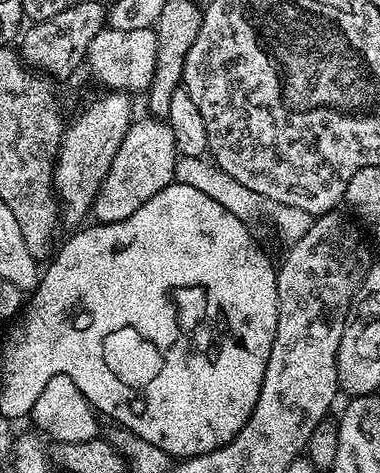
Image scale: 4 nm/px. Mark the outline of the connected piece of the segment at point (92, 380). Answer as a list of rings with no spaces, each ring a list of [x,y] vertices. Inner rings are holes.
[[[171,182],[125,220],[117,223],[97,222],[94,226],[77,230],[61,247],[59,244],[47,264],[49,267],[43,268],[36,290],[31,292],[30,298],[35,301],[38,313],[44,317],[40,327],[44,343],[52,343],[52,351],[60,351],[60,367],[68,367],[64,375],[78,385],[93,408],[101,416],[109,415],[123,430],[131,431],[151,445],[156,445],[171,457],[205,455],[226,446],[243,429],[250,413],[256,408],[268,364],[267,355],[276,336],[277,268],[270,260],[264,259],[265,248],[256,242],[256,238],[248,232],[246,225],[242,225],[242,221],[238,221],[238,217],[234,217],[234,213],[225,211],[218,201],[206,197],[206,193],[198,193],[198,189],[185,183]]]

